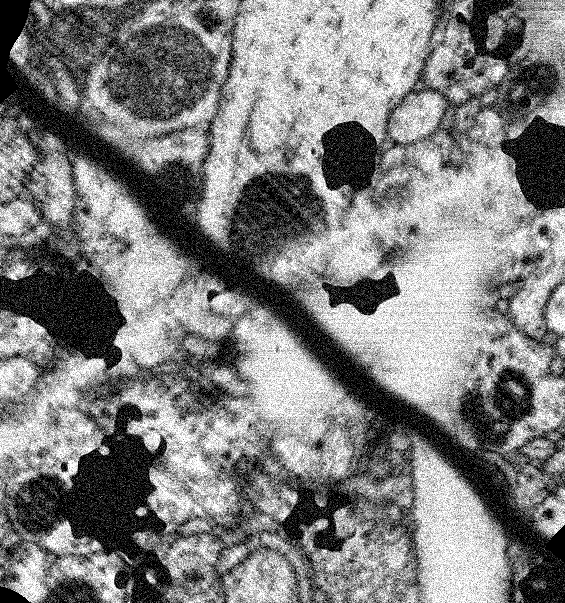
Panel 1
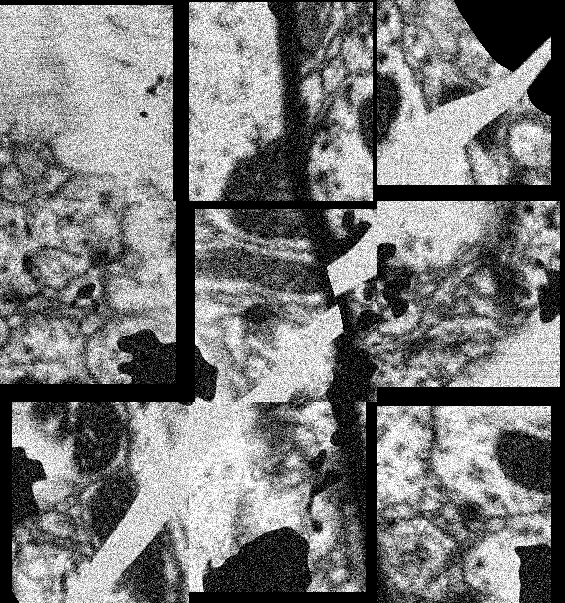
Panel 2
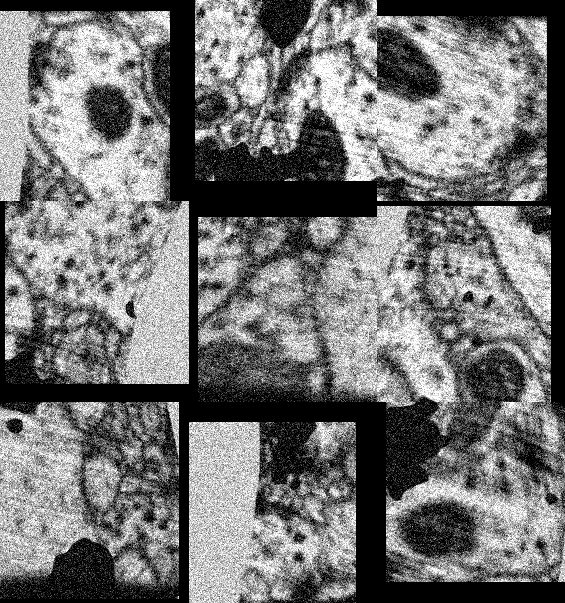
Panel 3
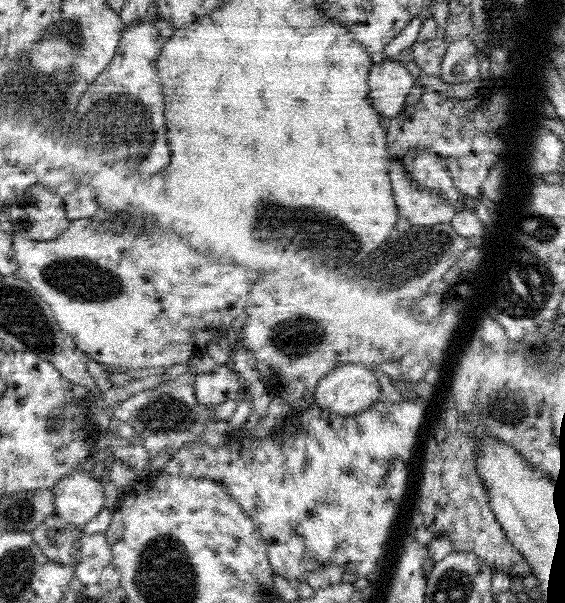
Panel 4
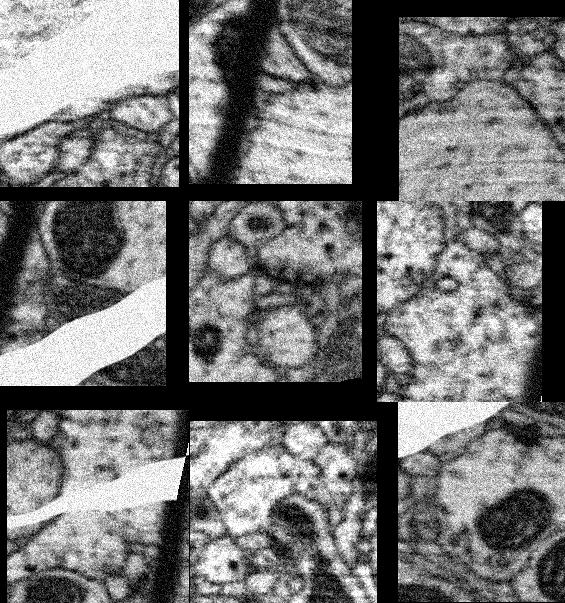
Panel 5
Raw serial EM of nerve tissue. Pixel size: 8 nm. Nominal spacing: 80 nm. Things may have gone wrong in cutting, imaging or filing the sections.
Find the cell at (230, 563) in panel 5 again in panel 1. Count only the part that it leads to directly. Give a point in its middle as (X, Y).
(11, 378)

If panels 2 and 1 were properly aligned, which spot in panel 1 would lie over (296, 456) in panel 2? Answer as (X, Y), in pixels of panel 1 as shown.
(352, 464)

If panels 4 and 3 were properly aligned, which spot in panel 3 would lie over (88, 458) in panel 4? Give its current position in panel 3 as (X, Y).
(262, 48)

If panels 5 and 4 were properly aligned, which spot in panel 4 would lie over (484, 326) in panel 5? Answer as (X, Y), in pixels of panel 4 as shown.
(311, 485)

